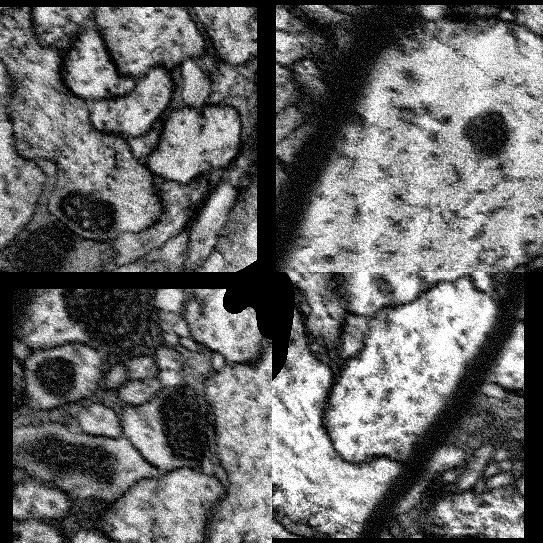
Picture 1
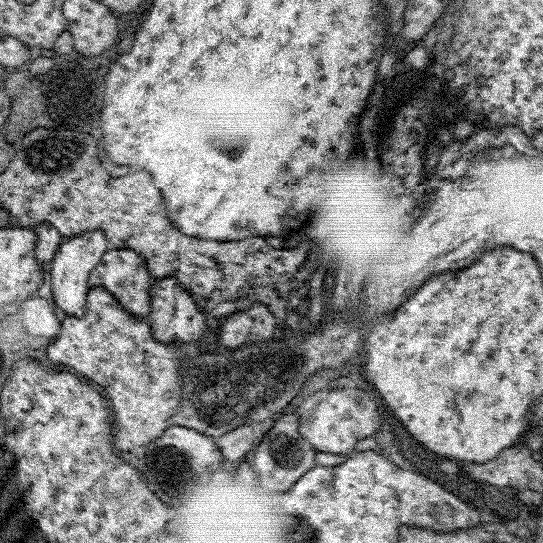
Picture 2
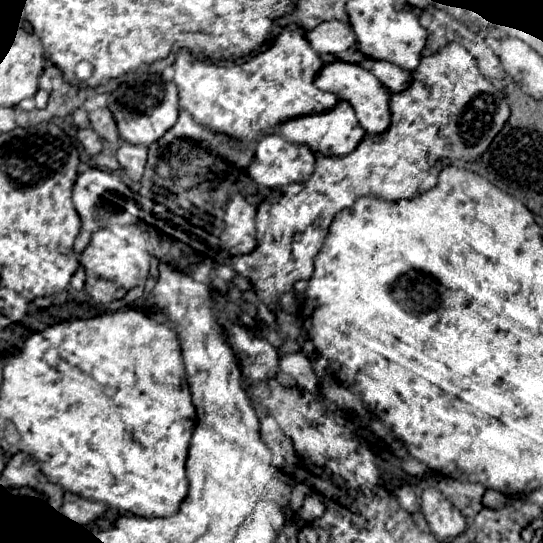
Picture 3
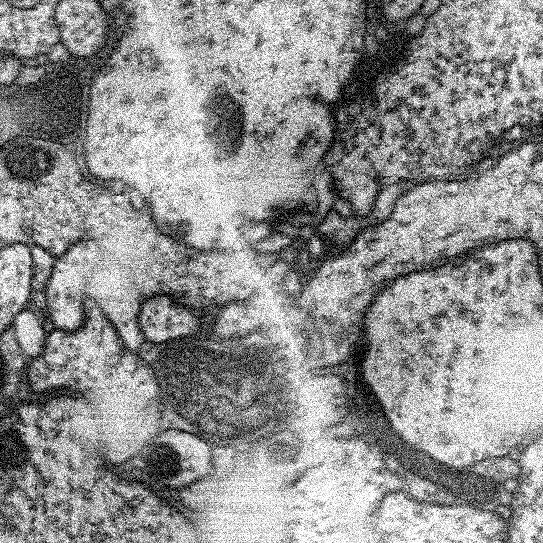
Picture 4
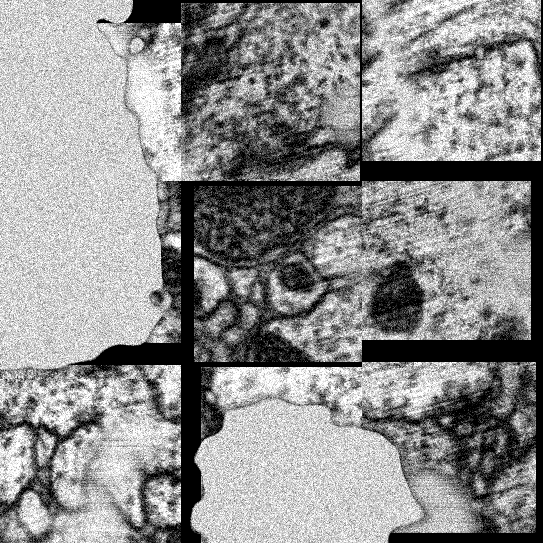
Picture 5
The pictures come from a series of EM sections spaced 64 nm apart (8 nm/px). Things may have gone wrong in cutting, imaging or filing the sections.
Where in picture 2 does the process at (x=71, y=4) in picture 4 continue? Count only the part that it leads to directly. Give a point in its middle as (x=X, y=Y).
(x=95, y=29)

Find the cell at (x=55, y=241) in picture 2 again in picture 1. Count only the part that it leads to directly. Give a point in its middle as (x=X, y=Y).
(x=140, y=146)

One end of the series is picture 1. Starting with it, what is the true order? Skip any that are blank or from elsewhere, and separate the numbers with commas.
1, 2, 3, 5, 4

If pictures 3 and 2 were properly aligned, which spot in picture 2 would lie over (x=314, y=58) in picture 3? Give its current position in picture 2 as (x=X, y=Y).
(x=61, y=326)

